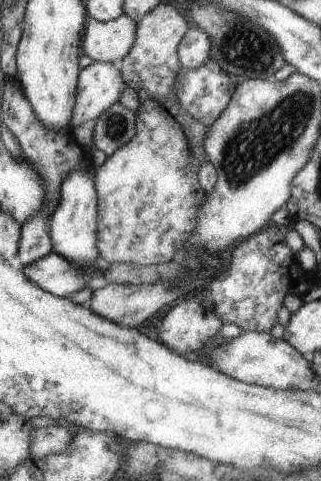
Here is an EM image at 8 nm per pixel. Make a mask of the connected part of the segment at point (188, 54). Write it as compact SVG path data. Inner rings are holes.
M191 28L179 48L182 67L196 70L212 57L212 41L204 29Z

